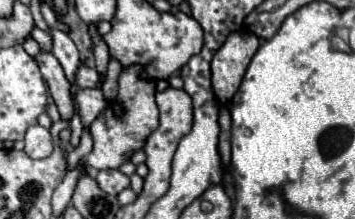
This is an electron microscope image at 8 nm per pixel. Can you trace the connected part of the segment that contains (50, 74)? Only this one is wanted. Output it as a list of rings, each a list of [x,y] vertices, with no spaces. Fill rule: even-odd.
[[[31,36],[25,38],[23,48],[27,50],[27,54],[31,54],[31,58],[37,60],[41,74],[49,86],[49,92],[61,112],[61,118],[71,118],[73,116],[73,102],[71,102],[71,94],[69,94],[69,82],[63,74],[61,64],[57,62],[57,58],[51,52],[45,52]]]

